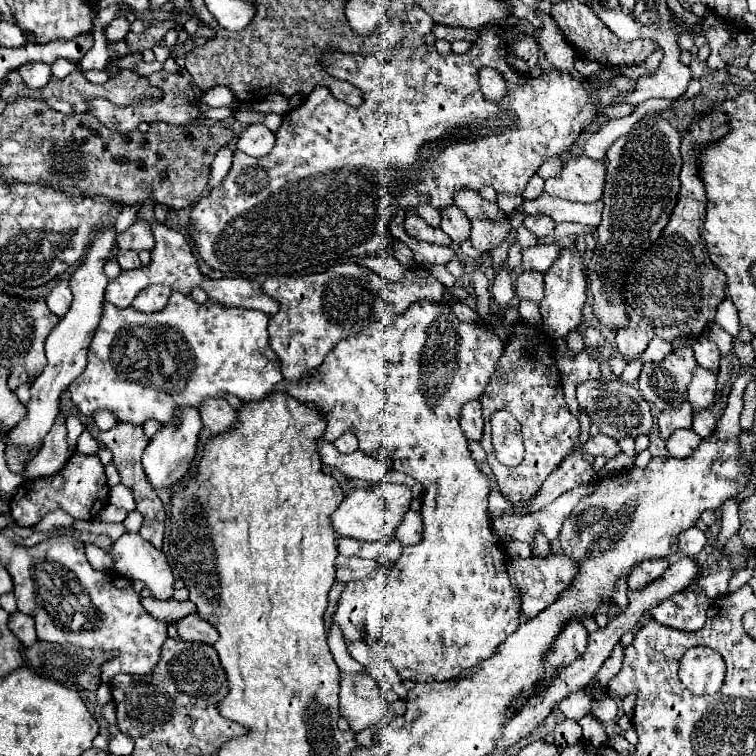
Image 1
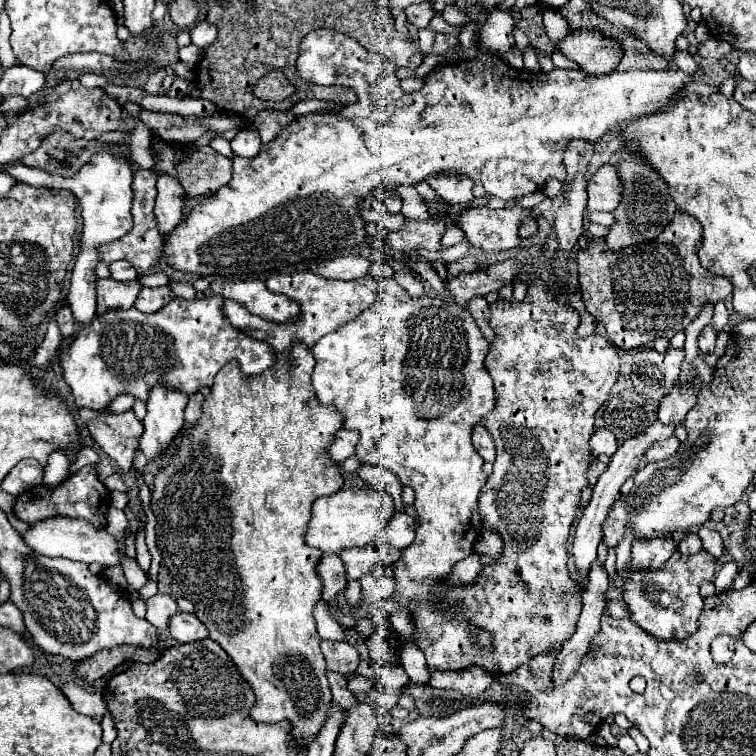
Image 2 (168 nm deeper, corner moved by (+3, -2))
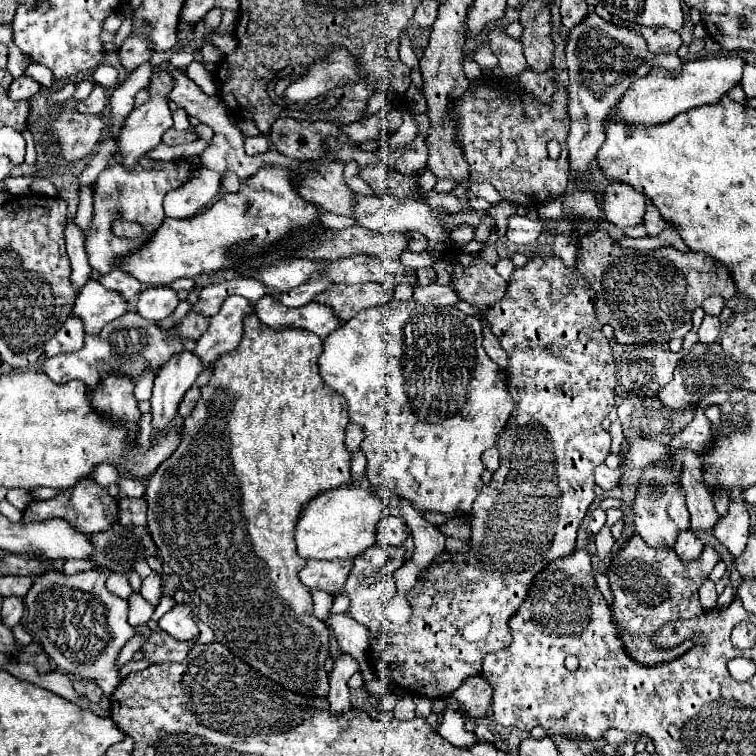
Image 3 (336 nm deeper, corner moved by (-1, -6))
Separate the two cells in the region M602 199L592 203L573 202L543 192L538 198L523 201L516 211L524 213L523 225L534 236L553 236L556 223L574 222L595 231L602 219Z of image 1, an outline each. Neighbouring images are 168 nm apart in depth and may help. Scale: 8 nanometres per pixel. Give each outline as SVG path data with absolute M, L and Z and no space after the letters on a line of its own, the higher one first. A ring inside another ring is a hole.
M543 192L538 198L523 201L516 211L525 215L547 215L554 222L574 222L595 231L602 219L602 199L592 203L573 202Z
M526 215L523 225L527 227L534 236L543 238L545 236L553 236L555 232L556 222L547 215Z

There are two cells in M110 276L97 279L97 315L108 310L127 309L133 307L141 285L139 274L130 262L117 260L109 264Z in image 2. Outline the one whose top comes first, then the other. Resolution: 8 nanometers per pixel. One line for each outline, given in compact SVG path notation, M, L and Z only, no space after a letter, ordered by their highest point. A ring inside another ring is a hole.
M117 260L109 264L110 276L113 281L126 282L138 280L139 274L134 269L130 262L126 260Z
M113 278L97 279L97 315L108 310L127 309L133 307L141 285L138 280L118 282Z

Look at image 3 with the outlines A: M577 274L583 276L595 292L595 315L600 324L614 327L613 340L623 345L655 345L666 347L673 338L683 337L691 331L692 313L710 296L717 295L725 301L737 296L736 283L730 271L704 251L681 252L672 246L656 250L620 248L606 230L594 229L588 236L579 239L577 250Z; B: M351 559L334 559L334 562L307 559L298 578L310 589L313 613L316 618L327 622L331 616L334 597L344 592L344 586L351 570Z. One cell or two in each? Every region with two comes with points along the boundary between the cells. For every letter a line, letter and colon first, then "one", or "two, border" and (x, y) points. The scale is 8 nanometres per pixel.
A: one
B: two, border (310, 590), (312, 588), (322, 589), (334, 596)

